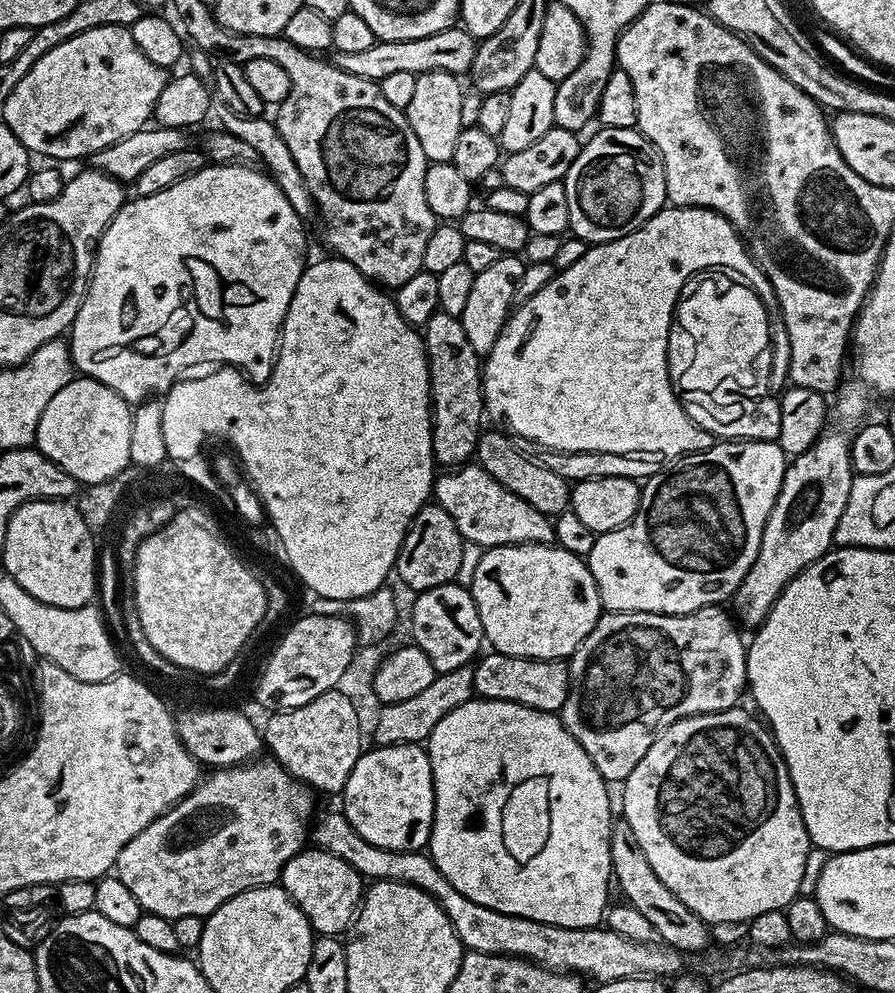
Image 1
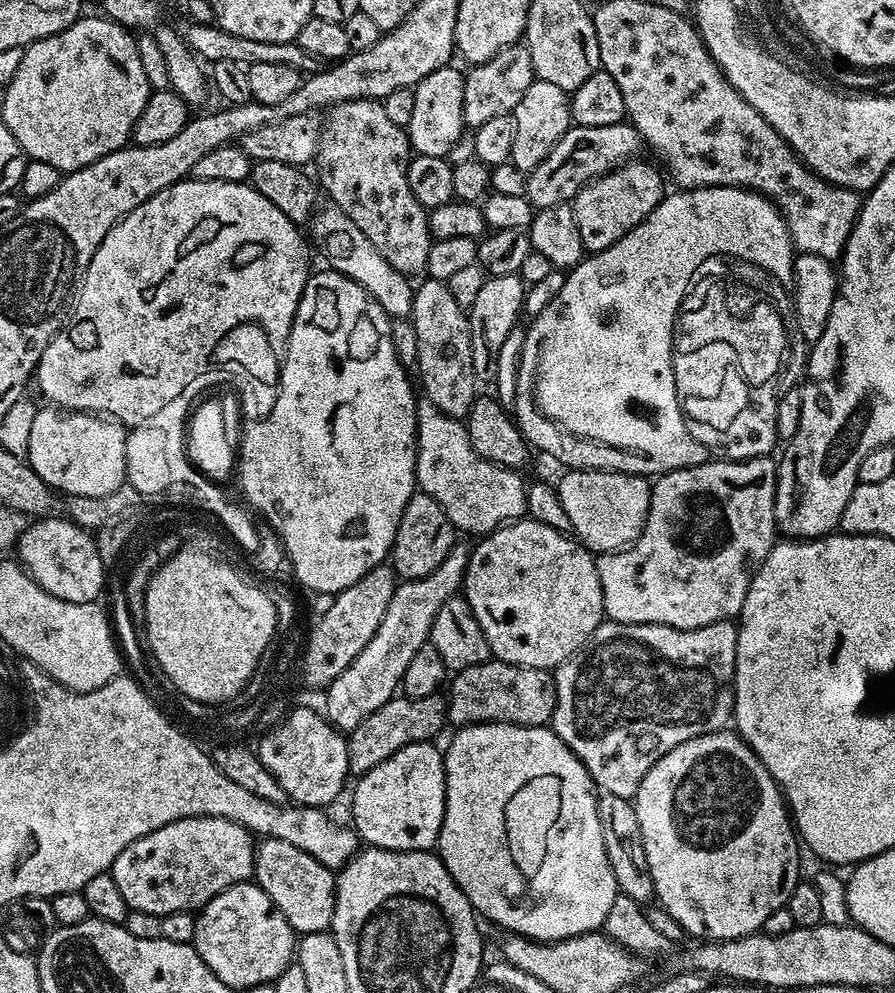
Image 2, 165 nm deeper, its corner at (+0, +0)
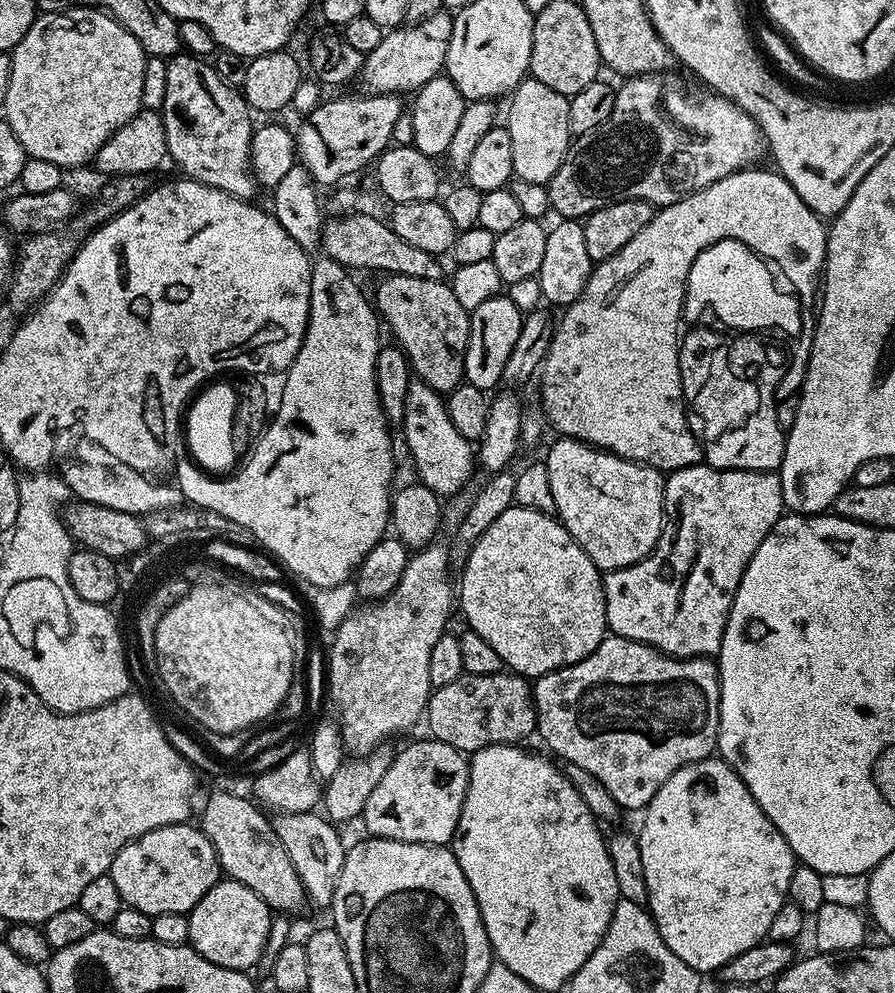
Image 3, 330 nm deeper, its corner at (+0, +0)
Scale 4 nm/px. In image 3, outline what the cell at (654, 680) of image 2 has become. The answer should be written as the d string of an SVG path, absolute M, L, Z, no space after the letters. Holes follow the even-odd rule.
M615 634L605 635L604 641L590 655L582 658L582 662L560 668L557 672L551 672L545 676L535 677L532 684L532 701L536 703L536 732L548 743L549 750L547 749L547 751L549 753L557 752L563 759L562 761L580 766L587 773L594 774L598 781L602 782L602 786L613 795L614 802L624 810L626 808L637 808L637 810L647 808L650 798L654 798L654 794L658 794L662 782L666 782L666 778L670 778L670 774L674 774L674 770L699 760L707 760L718 748L716 736L720 732L719 667L711 659L702 656L687 658L668 656L656 648L651 648L648 644L630 638L622 638Z

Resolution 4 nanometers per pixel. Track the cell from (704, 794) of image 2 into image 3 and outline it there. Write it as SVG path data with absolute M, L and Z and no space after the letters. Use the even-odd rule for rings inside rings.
M719 758L699 760L682 766L674 770L674 774L666 778L666 782L662 782L658 794L654 794L647 808L643 809L642 816L644 816L644 821L640 824L638 839L641 848L642 870L645 872L646 890L648 891L646 907L652 914L652 921L656 923L658 934L662 934L662 942L666 942L666 946L670 946L670 950L674 950L674 954L678 954L678 958L686 962L686 966L690 966L701 974L715 973L726 962L738 958L742 950L750 950L756 944L761 943L767 937L770 922L774 922L774 914L778 914L778 910L782 910L782 906L788 900L790 874L797 868L798 861L792 854L792 847L788 845L786 838L778 830L778 826L774 826L774 822L766 818L762 806L758 806L754 794L750 794L746 782L742 782L740 775Z

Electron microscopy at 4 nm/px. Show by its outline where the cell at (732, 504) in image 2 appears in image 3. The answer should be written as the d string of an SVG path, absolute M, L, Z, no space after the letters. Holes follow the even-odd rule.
M701 462L673 472L665 479L664 510L664 532L653 552L634 566L603 573L608 632L648 644L668 656L715 657L722 646L722 634L726 630L730 606L742 582L744 568L753 557L754 551L761 545L762 539L772 532L772 528L784 514L780 475L773 471L734 471L714 468ZM724 476L732 476L732 496L724 500L724 504L732 508L732 528L720 528L720 524L712 524L712 520L708 520L708 512L712 512L712 508L720 504L720 500L712 500L712 488L720 488L720 480L724 480ZM728 532L732 532L732 556L724 556L724 544L720 544L720 540L724 540ZM692 544L696 544L696 548L704 544L704 560L700 560L700 564L708 564L708 572L716 568L720 576L692 576Z

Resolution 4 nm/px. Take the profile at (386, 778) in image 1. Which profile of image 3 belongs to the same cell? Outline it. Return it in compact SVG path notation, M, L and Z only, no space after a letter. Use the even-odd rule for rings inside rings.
M423 739L397 751L386 774L382 774L382 782L370 790L362 817L369 837L444 846L456 833L468 789L469 757L454 746L446 746L446 742Z

